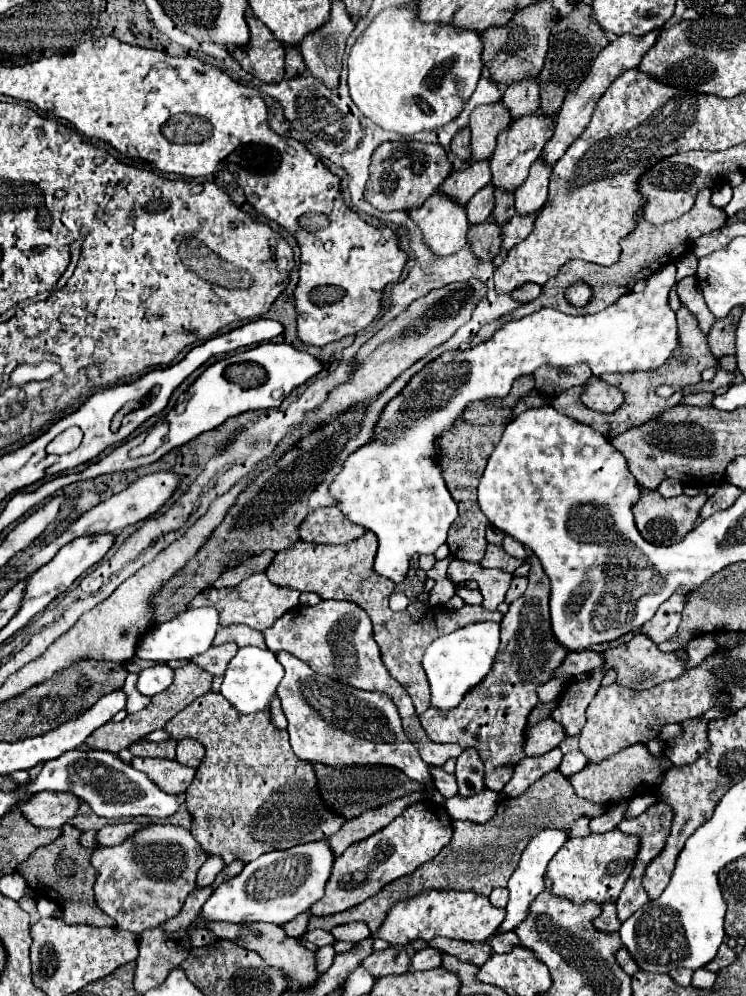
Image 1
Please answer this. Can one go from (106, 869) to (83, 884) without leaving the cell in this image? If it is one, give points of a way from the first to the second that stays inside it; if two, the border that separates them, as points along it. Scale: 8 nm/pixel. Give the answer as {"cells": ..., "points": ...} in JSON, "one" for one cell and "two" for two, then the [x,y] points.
{"cells":"two","points":[[92,851],[91,864],[96,872],[94,897],[97,906],[116,922],[116,927]]}

